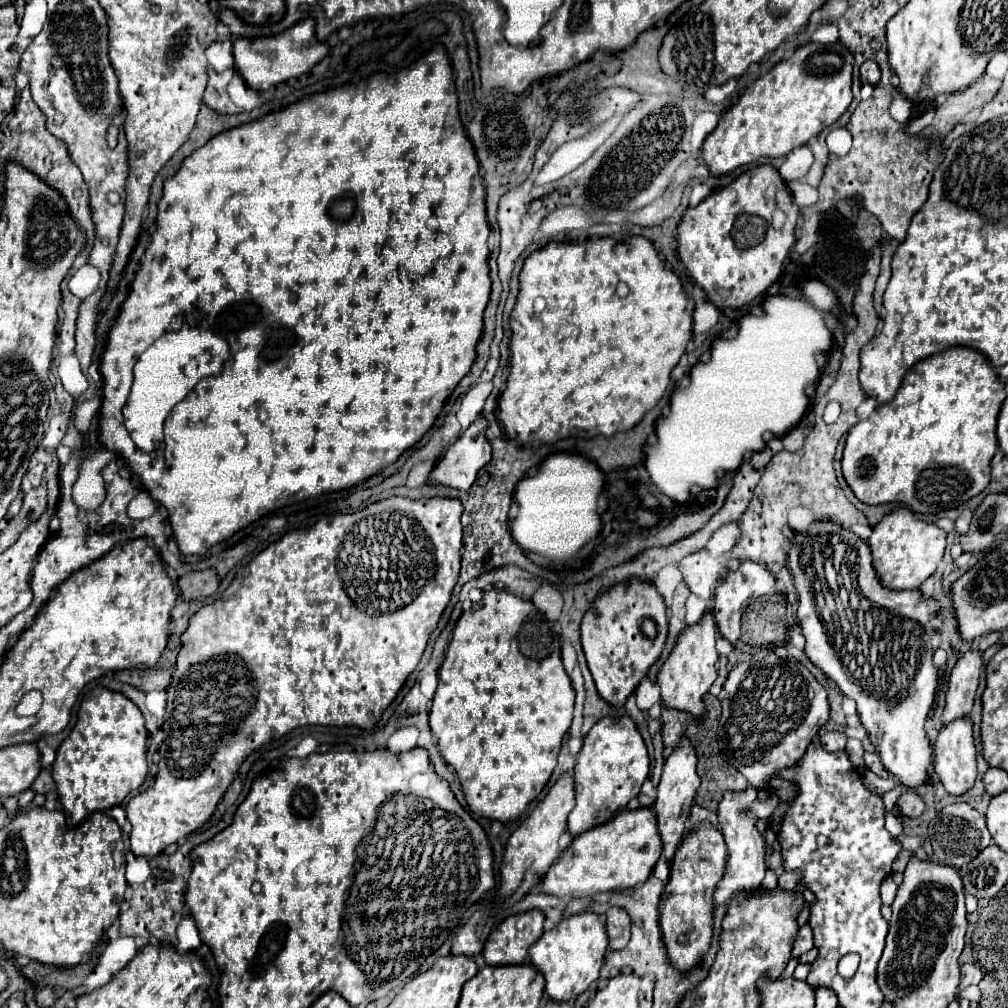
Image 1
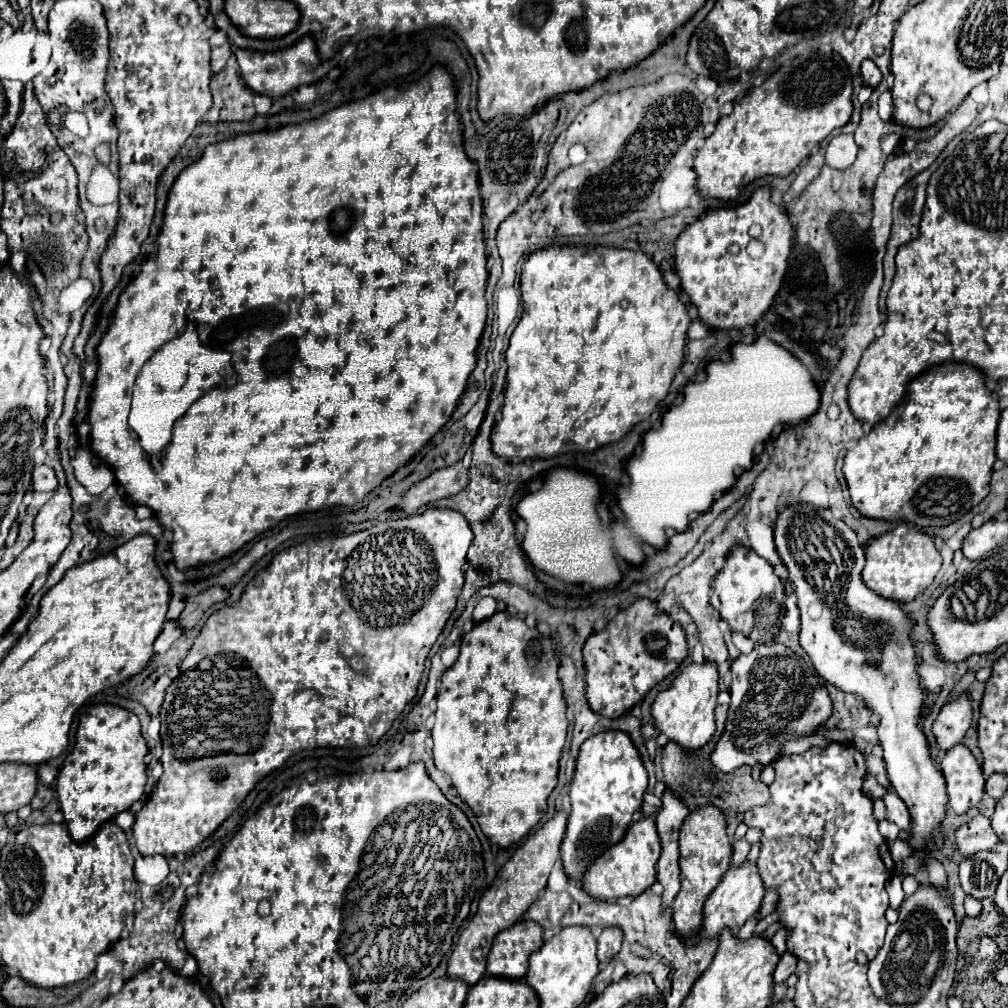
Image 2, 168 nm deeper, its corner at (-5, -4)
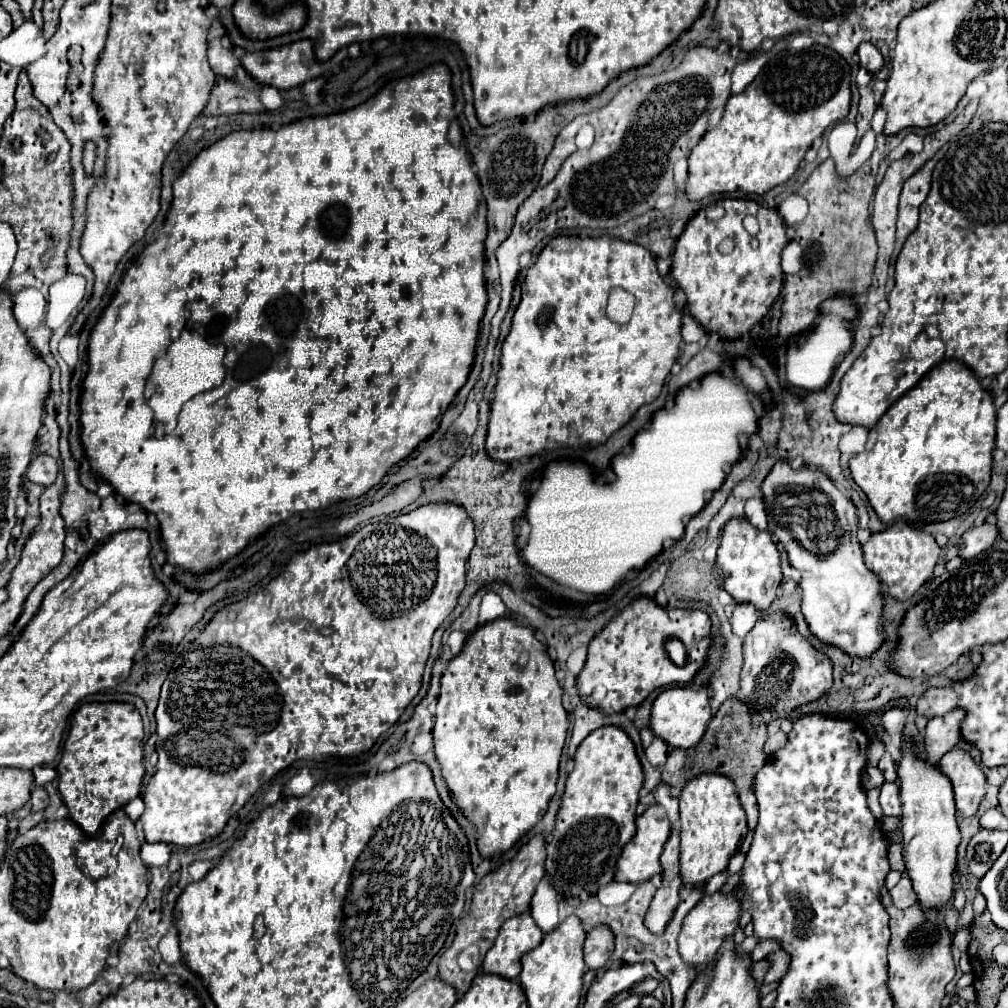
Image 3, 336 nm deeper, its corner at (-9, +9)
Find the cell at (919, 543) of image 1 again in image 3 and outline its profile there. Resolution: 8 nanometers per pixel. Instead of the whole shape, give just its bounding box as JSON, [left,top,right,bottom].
[862,519,942,601]

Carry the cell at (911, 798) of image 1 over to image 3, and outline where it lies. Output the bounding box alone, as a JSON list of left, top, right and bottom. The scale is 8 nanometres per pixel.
[880,783,902,815]

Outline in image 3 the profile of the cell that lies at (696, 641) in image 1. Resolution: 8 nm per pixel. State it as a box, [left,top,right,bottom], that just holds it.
[650,685,712,747]

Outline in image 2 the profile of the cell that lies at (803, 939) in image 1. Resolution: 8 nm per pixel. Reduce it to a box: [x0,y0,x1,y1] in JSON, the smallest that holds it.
[774,954,796,984]

